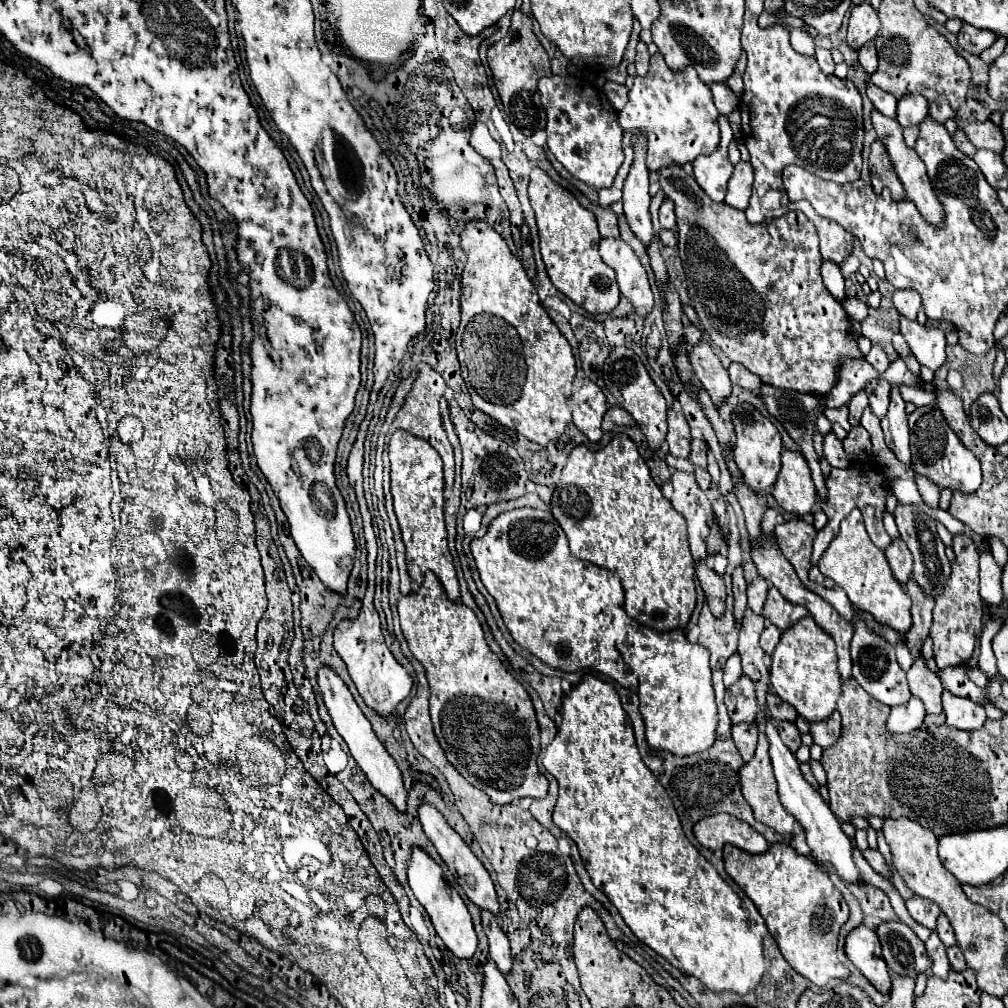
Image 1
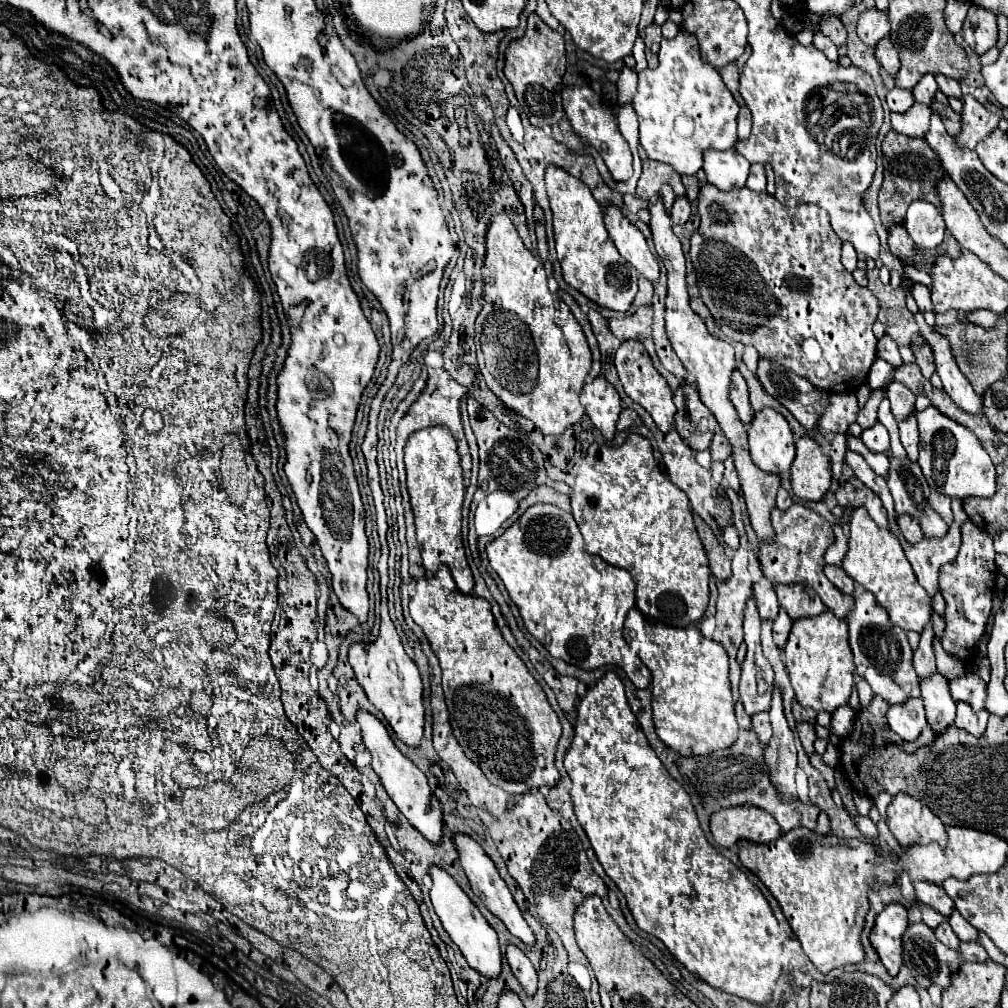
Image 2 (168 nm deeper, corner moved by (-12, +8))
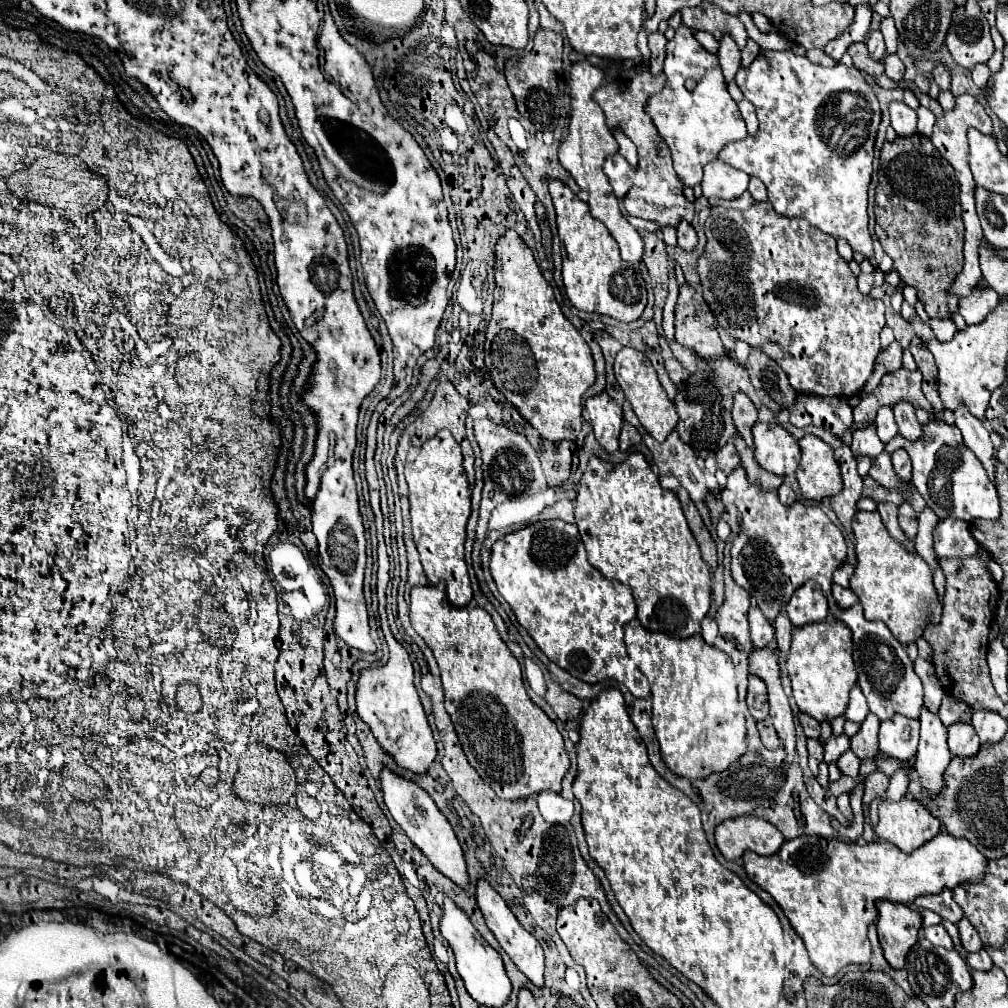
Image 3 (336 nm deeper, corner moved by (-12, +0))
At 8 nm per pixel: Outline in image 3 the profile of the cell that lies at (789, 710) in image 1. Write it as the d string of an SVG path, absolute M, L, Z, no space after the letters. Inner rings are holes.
M802 713L798 719L800 719L800 725L802 725L802 729L804 729L804 735L818 739L818 735L820 735L820 723L818 723L814 717L806 715L806 713Z

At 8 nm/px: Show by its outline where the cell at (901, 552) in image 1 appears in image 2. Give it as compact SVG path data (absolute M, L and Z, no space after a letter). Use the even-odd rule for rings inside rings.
M900 515L898 517L898 527L904 533L904 537L908 541L912 541L912 543L916 543L916 541L920 541L924 537L922 529L920 529L920 521L914 519L914 517L910 517L910 515Z

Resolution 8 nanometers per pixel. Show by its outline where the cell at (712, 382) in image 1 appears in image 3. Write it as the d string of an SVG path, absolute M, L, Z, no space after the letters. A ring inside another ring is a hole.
M744 393L734 395L734 407L732 407L732 419L736 429L740 431L742 439L748 447L752 447L752 425L756 423L756 407Z

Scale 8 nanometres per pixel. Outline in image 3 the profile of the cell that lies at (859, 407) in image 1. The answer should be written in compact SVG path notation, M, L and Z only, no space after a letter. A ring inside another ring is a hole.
M874 425L858 427L854 431L854 441L850 447L852 447L854 455L860 453L860 455L870 455L870 457L876 457L884 451L884 443L878 439Z

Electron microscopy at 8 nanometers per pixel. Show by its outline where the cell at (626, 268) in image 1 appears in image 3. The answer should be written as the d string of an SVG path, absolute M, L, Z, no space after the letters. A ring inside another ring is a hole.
M578 61L570 69L570 95L572 95L572 121L570 121L570 135L564 139L564 143L558 149L558 159L562 167L574 177L578 187L582 189L582 197L590 205L590 213L606 225L610 235L616 239L620 247L620 255L626 263L642 263L644 257L644 243L638 231L624 219L620 213L618 199L608 183L608 177L602 171L602 163L608 155L618 151L618 143L612 137L606 121L604 111L598 107L598 103L592 99L592 93L602 85L604 81L604 69L592 65L590 61Z

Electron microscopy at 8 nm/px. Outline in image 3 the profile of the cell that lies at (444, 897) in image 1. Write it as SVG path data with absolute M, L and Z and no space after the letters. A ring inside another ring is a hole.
M444 897L444 901L442 901L440 933L454 951L456 969L458 969L468 993L472 995L472 999L476 999L478 1003L488 1005L488 1007L502 1007L508 1001L510 991L512 991L510 979L504 971L502 957L494 947L490 947L490 943L480 935L480 931L476 931L476 927L468 919L468 915L462 909L458 909L450 897Z

